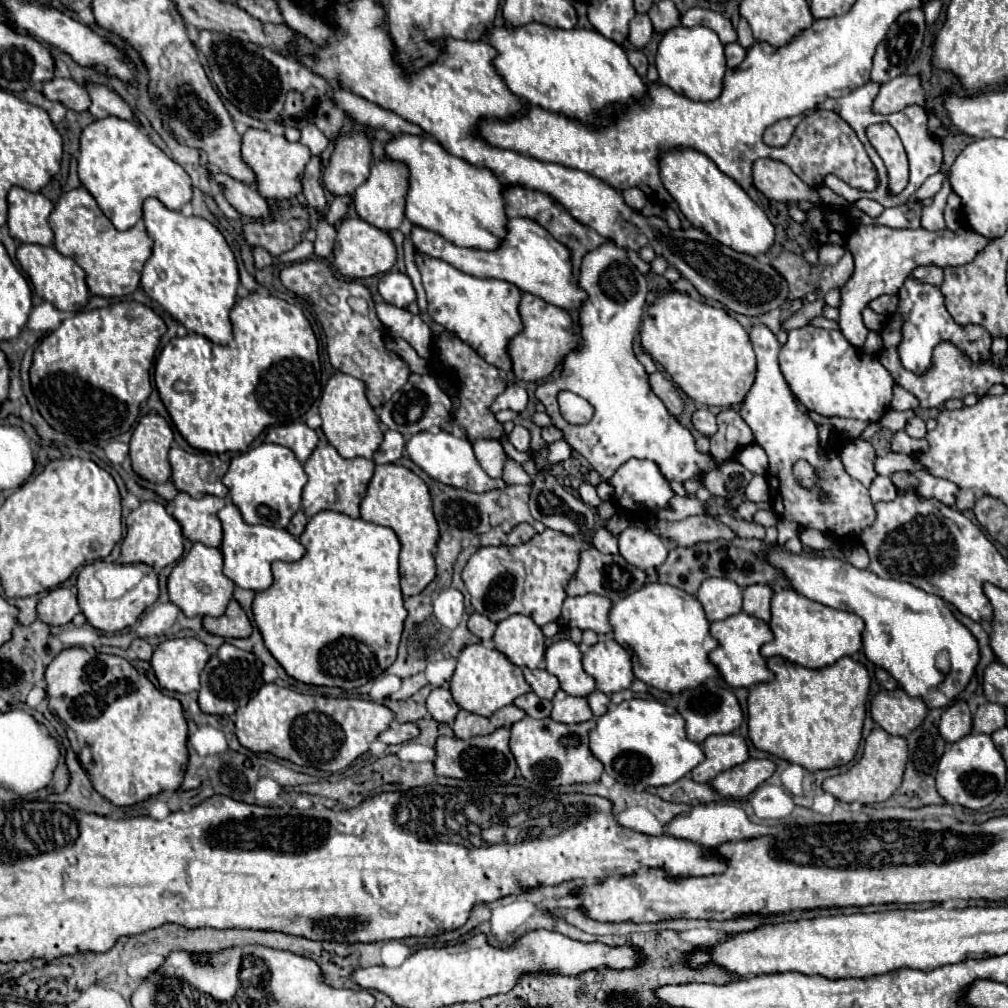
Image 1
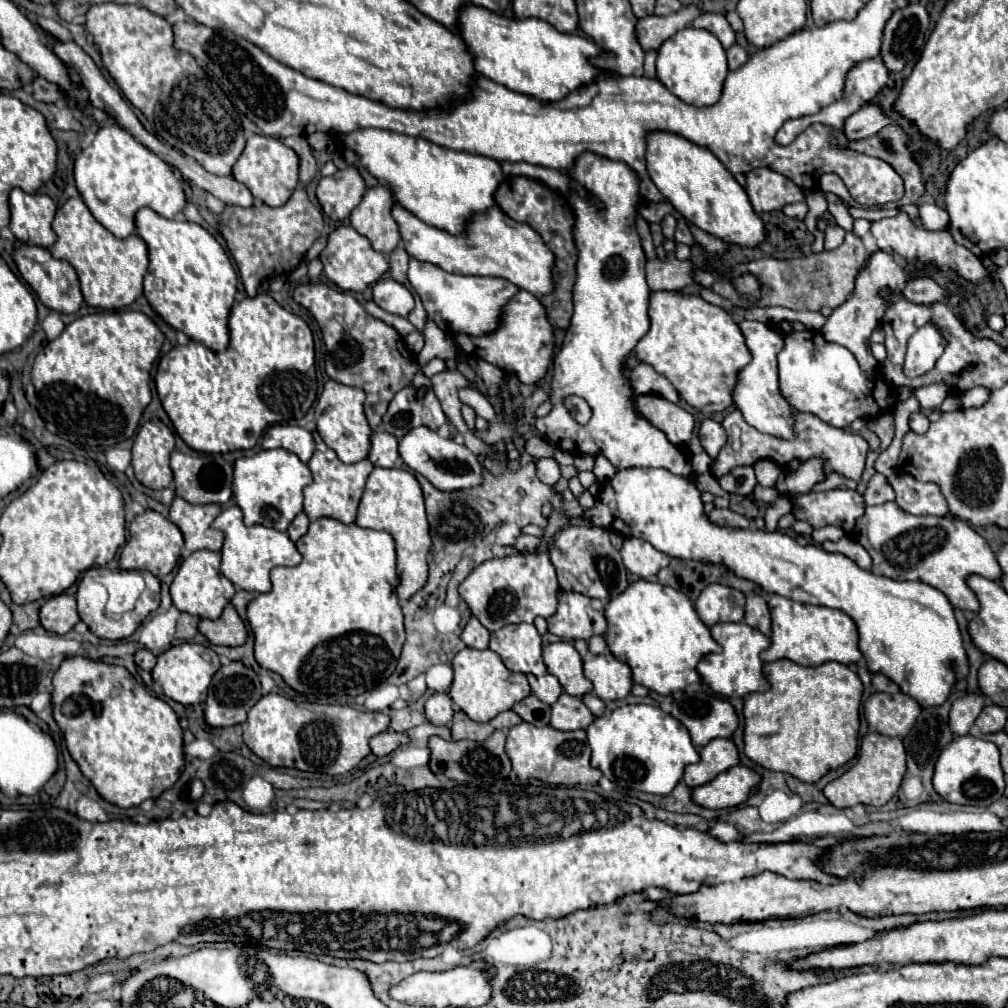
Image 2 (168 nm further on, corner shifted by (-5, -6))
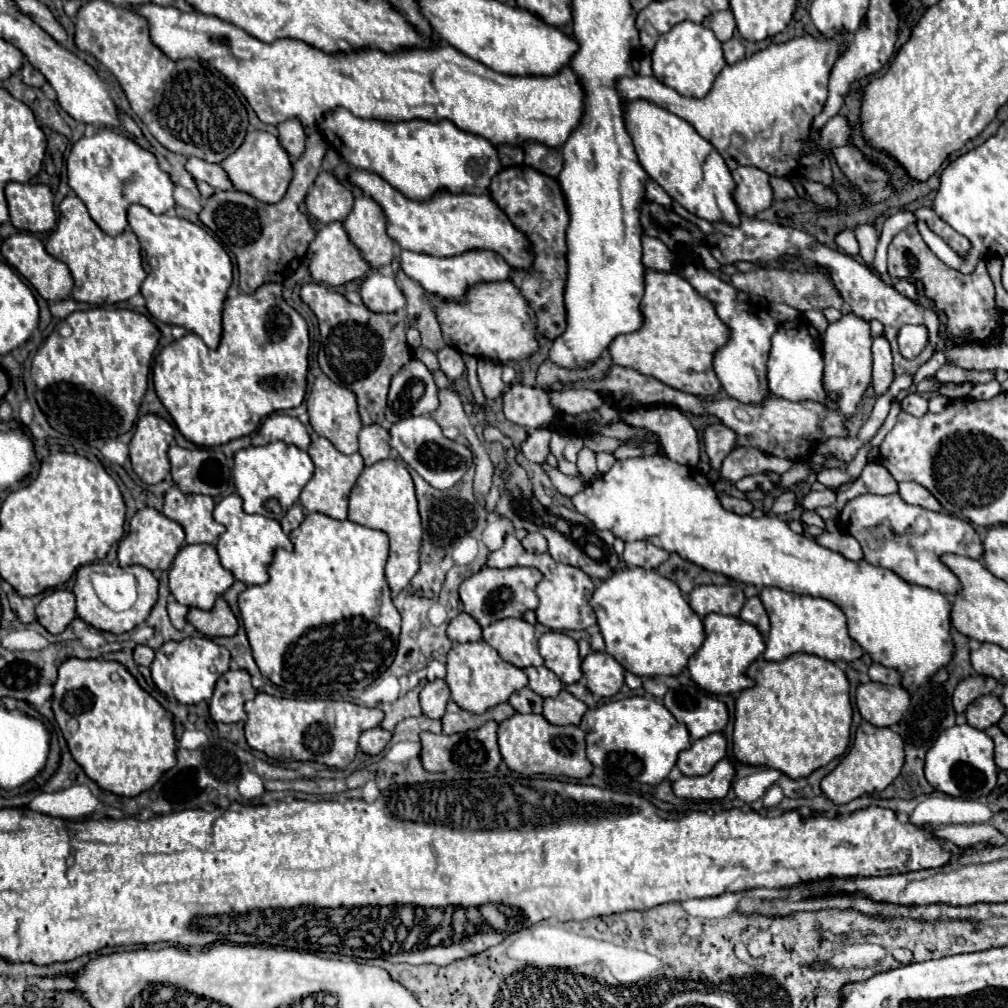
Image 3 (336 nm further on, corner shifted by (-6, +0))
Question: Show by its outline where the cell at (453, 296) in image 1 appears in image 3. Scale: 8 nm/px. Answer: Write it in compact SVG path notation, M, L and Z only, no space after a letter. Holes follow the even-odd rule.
M472 249L472 251L464 251L460 255L452 255L452 257L434 257L434 255L414 253L414 251L402 251L400 267L410 279L418 281L426 291L430 291L442 299L450 299L450 301L464 299L464 293L472 283L504 281L510 275L510 265L504 261L504 257L498 255L496 251L488 251L488 249Z

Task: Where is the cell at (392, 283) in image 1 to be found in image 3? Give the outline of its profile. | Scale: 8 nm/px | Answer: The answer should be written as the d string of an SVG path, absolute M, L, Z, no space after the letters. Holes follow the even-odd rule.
M372 271L360 285L360 297L364 305L374 313L396 313L404 309L406 299L396 285L394 277L386 277Z

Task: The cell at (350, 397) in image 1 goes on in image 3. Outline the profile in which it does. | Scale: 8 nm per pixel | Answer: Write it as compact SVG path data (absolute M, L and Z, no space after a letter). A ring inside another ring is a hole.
M318 375L308 395L306 407L310 415L310 425L320 437L326 437L328 441L332 441L332 445L336 445L336 449L340 449L346 455L358 451L358 431L362 429L362 421L358 415L356 395L350 389L338 387L326 375Z

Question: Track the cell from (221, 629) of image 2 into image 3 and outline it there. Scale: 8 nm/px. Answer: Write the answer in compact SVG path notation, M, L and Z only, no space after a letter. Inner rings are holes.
M218 597L216 605L210 611L190 609L186 619L204 635L208 637L230 637L238 629L238 619L234 617L228 603Z

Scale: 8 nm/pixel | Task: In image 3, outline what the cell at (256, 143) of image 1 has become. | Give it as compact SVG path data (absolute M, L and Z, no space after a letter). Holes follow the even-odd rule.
M250 131L240 149L228 155L220 165L228 173L228 179L232 181L236 191L244 191L264 203L278 203L284 197L292 179L288 153L282 149L280 141L266 131Z

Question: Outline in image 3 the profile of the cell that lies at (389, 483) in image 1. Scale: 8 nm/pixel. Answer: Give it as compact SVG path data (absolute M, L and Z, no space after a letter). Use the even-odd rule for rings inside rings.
M384 459L374 463L372 467L366 467L360 473L356 485L352 487L350 503L348 503L348 519L364 527L384 531L388 535L390 557L384 575L392 595L400 593L418 571L420 541L422 541L418 501L414 495L414 483L408 469L396 459Z

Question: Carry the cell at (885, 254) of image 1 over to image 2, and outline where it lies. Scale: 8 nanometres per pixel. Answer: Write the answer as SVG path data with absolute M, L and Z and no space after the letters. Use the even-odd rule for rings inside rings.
M875 251L869 255L865 267L859 271L857 279L855 279L855 291L849 295L847 303L839 305L833 315L827 319L827 323L823 325L821 329L821 335L831 341L831 343L837 343L837 345L843 345L847 347L855 359L859 361L861 369L867 371L869 377L875 375L875 369L877 369L877 361L871 357L871 351L869 351L869 337L873 333L873 329L879 325L879 321L883 319L883 311L887 309L887 299L883 299L879 295L879 291L883 291L883 287L887 287L889 291L903 291L903 287L907 285L907 281L913 277L913 273L919 273L919 271L935 271L935 263L923 263L921 267L915 267L915 265L907 265L907 263L899 263L895 261L895 257L891 253L885 253L885 251Z

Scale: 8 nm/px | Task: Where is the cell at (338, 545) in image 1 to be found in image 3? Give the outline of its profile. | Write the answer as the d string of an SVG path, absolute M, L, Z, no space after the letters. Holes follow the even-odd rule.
M306 513L300 527L290 533L290 541L294 545L292 553L276 549L268 567L268 583L248 587L238 595L254 661L264 677L290 693L362 691L390 667L398 647L400 613L390 599L390 587L384 577L388 535L348 519L338 521L322 513Z

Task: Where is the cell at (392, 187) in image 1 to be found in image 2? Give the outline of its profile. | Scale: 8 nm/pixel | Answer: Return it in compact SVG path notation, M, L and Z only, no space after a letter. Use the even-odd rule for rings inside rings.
M389 185L369 187L361 203L351 211L351 227L365 235L375 251L389 255L401 241L399 225L391 215L397 199Z

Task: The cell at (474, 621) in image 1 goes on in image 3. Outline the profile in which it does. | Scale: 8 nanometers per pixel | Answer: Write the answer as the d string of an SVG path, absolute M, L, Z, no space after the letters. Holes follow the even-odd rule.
M458 613L450 621L446 635L456 643L468 643L468 641L480 641L482 639L482 629L468 613Z

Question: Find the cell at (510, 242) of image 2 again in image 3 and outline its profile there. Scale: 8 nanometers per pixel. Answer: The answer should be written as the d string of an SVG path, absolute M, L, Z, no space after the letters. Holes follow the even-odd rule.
M354 169L348 175L348 183L362 189L364 195L372 197L382 207L386 217L386 233L402 249L436 257L450 257L470 249L490 249L500 253L512 267L532 267L532 253L526 237L508 221L504 211L492 201L490 195L454 195L450 191L438 191L426 201L412 201L380 175L366 169Z

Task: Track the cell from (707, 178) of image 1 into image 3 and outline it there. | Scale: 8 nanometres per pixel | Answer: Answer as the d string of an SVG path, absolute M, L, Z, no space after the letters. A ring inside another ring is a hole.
M634 99L624 105L624 125L644 171L674 201L678 201L680 205L684 205L684 209L696 213L698 217L710 223L740 223L740 211L732 197L734 179L724 159L704 137L696 133L696 129L688 121L646 99ZM662 173L668 173L668 177L662 177Z

